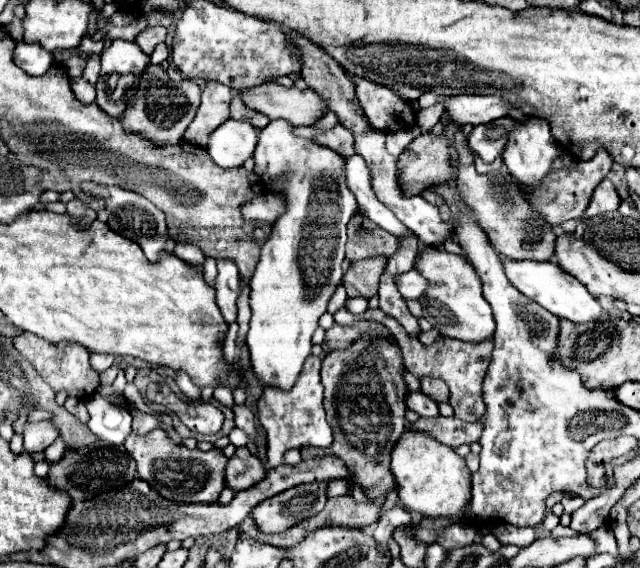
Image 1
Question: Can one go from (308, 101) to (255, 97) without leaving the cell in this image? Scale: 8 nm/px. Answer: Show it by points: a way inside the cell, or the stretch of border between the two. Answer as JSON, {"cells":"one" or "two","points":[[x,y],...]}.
{"cells":"one","points":[[281,109]]}

